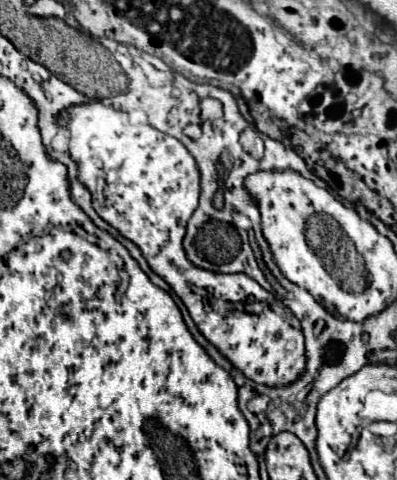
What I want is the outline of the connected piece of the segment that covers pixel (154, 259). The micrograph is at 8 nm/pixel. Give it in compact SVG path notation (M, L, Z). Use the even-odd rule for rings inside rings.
M101 101L71 105L67 107L67 113L71 115L67 121L67 129L71 133L69 155L77 163L77 179L91 193L91 205L97 215L141 249L149 267L157 275L163 275L171 289L181 297L205 339L213 343L247 379L269 387L286 386L297 380L305 371L303 331L297 317L251 277L199 271L197 267L191 267L183 255L183 231L199 199L199 169L183 143L167 133L157 131L149 123L133 125L123 109L105 105ZM215 305L227 305L227 311L219 313L215 311Z

